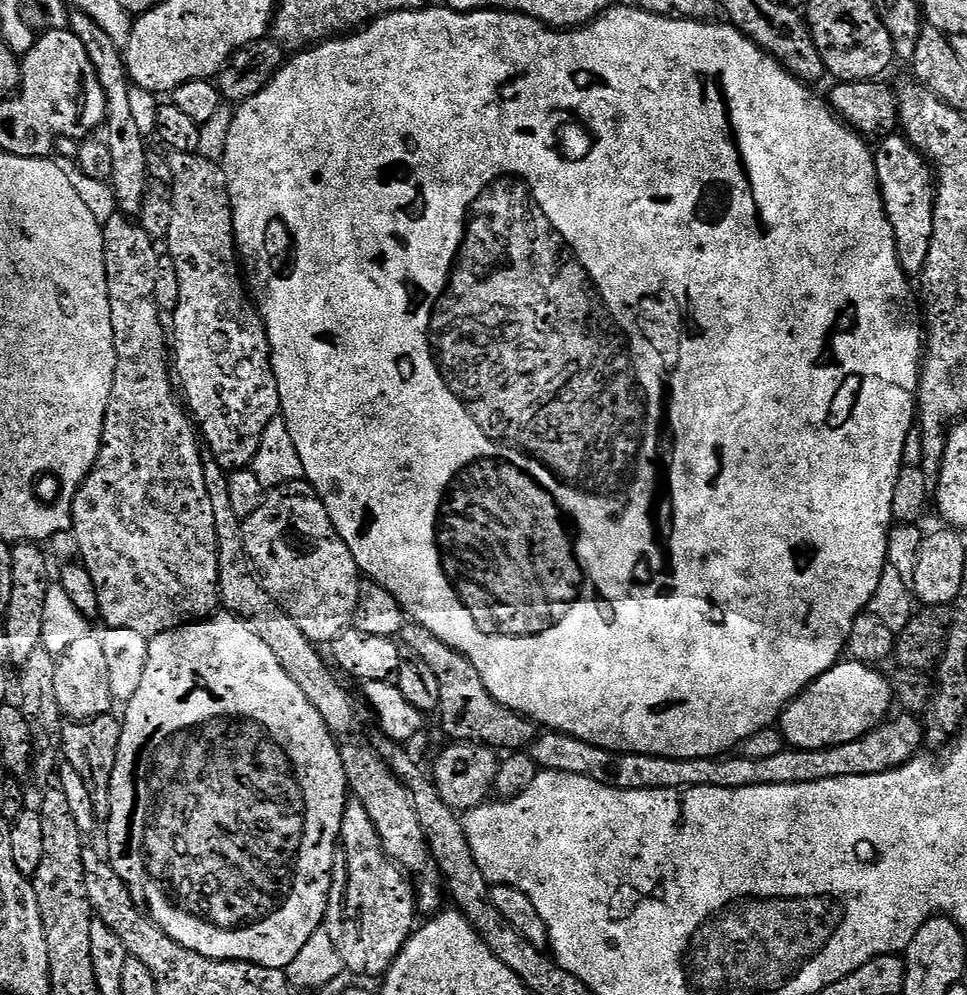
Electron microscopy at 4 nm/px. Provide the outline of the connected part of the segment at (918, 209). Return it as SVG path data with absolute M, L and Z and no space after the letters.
M893 134L890 136L883 137L879 141L880 145L875 145L874 155L876 158L876 177L878 178L878 182L880 183L880 193L882 194L882 198L884 199L884 209L886 210L886 214L888 215L888 221L890 222L890 226L894 230L894 238L896 239L896 249L898 250L898 262L902 266L902 270L904 271L904 275L909 278L919 277L920 272L926 266L926 254L930 254L930 242L932 241L932 235L934 234L934 210L936 209L936 186L934 183L934 172L930 167L927 159L919 150L909 142L907 136L903 134Z

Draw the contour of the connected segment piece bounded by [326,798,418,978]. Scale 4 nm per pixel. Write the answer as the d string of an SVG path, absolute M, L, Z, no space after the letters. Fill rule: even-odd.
M349 799L344 807L339 843L342 845L343 863L344 860L348 863L348 881L344 884L344 901L340 904L344 913L337 920L329 919L326 931L330 934L330 942L334 942L334 950L338 950L338 958L342 958L349 973L380 978L396 961L396 955L404 948L404 943L417 927L416 889L404 869L384 852L378 830L374 828L374 822L370 820L370 814L366 812L366 806L361 800Z

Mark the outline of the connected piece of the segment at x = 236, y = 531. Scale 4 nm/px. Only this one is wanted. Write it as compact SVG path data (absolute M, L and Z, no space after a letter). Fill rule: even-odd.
M211 458L205 459L204 473L210 502L214 505L214 522L220 551L220 602L223 611L246 621L254 630L254 634L258 634L258 638L262 638L262 642L266 642L266 646L274 650L274 658L278 658L282 670L286 670L291 680L302 689L302 694L310 698L310 706L314 706L318 714L322 714L326 726L333 734L350 731L356 720L356 704L352 701L351 694L336 681L337 673L325 657L325 661L320 657L321 649L308 640L306 634L298 630L298 622L294 622L294 618L287 616L278 606L278 602L274 602L274 598L265 590L260 583L260 577L253 569L252 561L244 549L242 521L236 517L230 503L228 473Z

